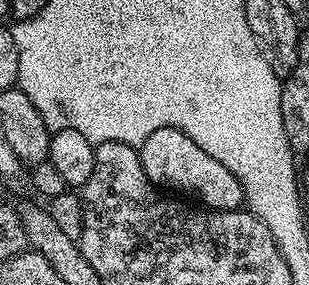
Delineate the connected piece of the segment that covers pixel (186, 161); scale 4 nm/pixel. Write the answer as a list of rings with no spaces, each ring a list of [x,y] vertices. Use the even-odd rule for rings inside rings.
[[[174,127],[155,129],[155,133],[151,133],[151,137],[147,137],[147,141],[141,143],[139,150],[143,173],[147,173],[154,188],[168,189],[182,196],[190,195],[185,197],[211,211],[242,210],[245,203],[245,190],[235,177],[235,173],[219,165],[219,161],[215,161],[211,153],[203,153],[203,149],[199,149],[199,145],[195,145],[195,141],[191,141],[191,137],[187,137],[179,129]]]

